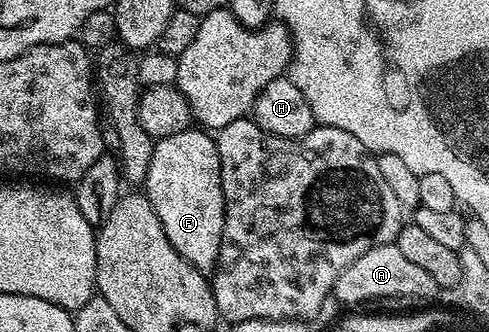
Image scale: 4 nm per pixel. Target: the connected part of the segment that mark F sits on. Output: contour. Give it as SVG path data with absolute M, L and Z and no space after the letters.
M195 126L177 134L158 137L153 150L153 162L149 162L145 195L153 210L157 210L157 218L161 218L165 238L169 238L173 250L177 250L177 254L181 254L181 258L185 258L185 262L192 264L197 271L210 273L221 254L225 226L225 198L222 194L221 162L218 160L216 137L210 131Z

